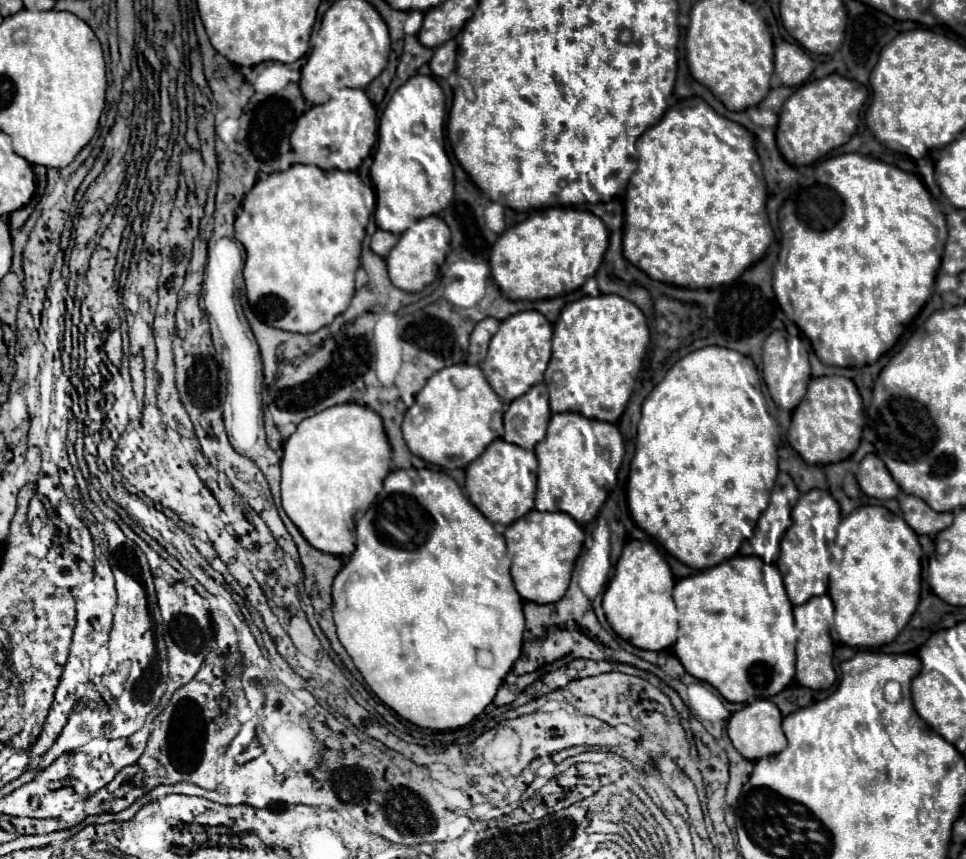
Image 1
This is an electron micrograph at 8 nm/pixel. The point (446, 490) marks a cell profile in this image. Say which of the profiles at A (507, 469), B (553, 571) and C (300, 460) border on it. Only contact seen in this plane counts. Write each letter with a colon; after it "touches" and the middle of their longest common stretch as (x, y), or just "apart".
A: touches (478, 509)
B: touches (506, 548)
C: touches (365, 512)

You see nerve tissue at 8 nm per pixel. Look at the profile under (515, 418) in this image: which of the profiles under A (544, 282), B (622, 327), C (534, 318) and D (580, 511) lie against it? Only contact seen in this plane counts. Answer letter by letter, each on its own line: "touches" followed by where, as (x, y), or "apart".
A: apart
B: touches (548, 396)
C: touches (524, 393)
D: touches (545, 432)

